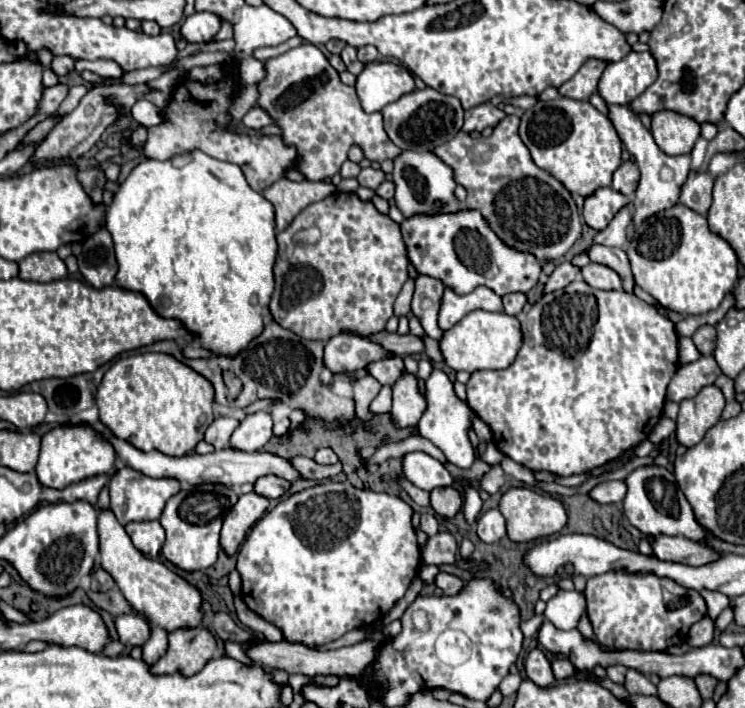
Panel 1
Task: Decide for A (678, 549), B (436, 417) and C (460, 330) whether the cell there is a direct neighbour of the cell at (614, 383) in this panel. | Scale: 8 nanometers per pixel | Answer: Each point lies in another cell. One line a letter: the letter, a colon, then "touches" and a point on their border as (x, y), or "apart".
A: apart
B: touches (470, 408)
C: touches (514, 357)

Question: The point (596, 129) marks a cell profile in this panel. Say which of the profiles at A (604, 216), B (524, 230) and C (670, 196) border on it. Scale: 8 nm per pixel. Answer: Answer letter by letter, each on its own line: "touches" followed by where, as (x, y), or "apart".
A: touches (596, 189)
B: touches (534, 161)
C: touches (616, 131)

